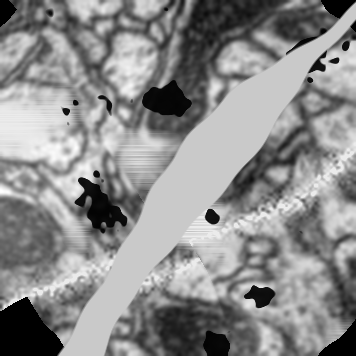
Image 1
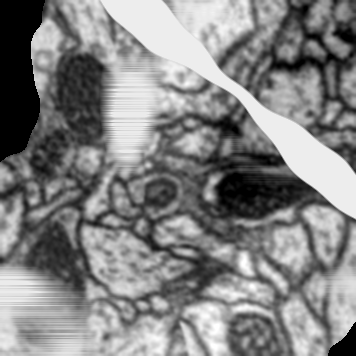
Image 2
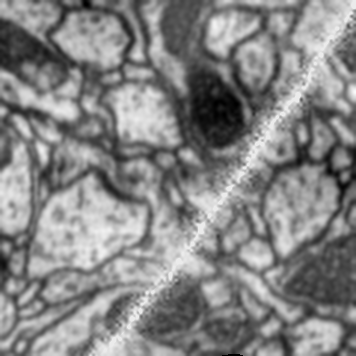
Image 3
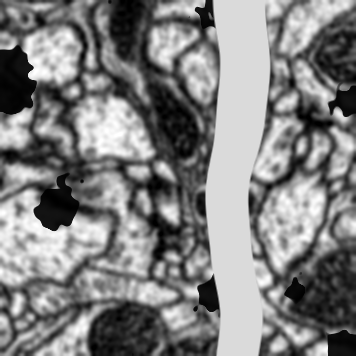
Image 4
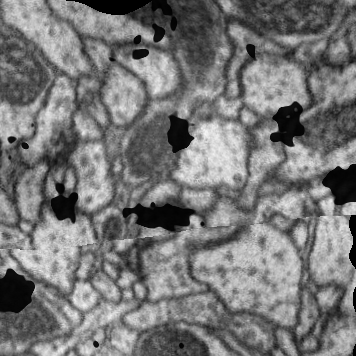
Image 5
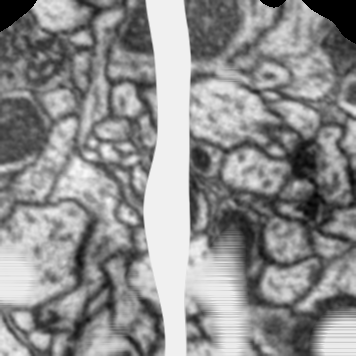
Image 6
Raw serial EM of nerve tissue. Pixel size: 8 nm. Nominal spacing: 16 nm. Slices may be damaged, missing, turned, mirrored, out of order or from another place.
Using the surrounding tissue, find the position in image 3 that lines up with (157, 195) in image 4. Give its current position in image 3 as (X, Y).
(183, 184)

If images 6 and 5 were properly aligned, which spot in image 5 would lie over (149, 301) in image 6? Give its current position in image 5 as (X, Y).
(242, 145)

